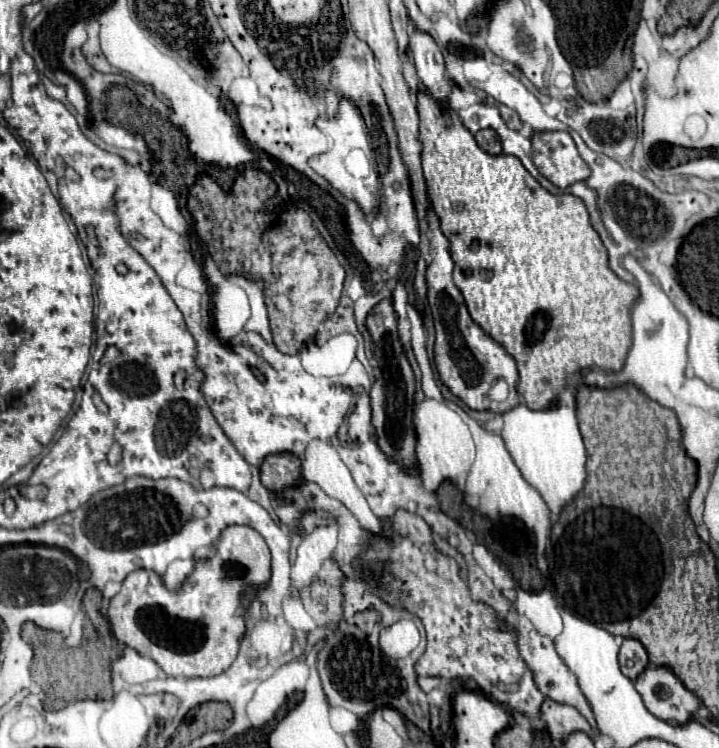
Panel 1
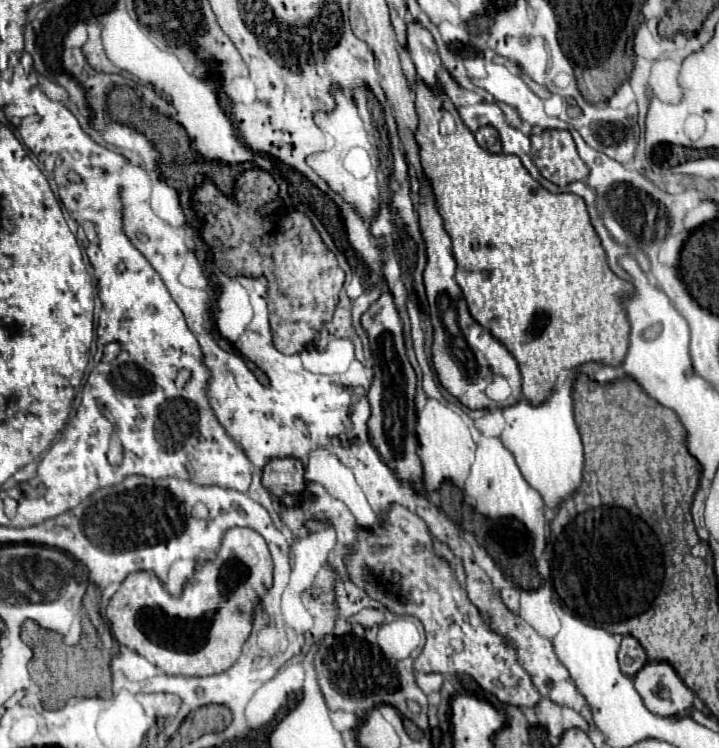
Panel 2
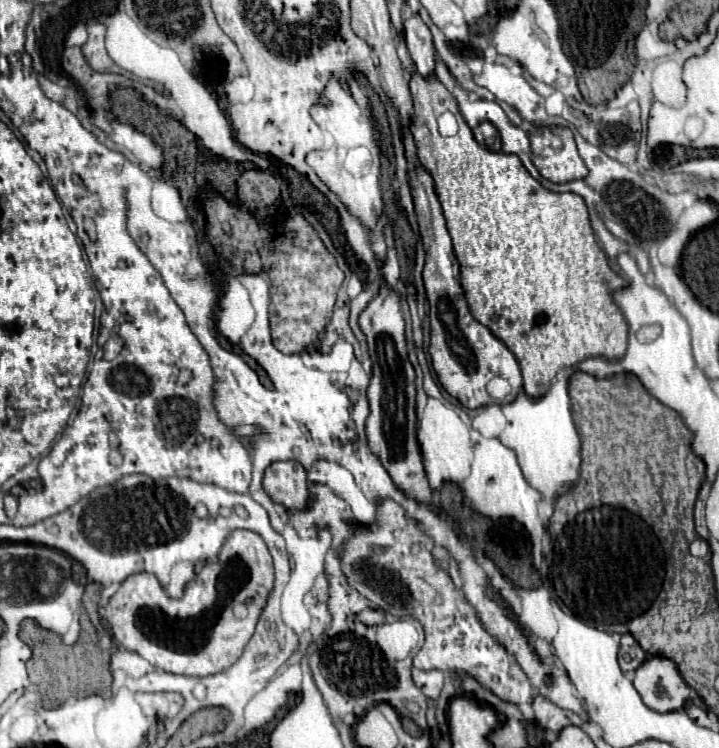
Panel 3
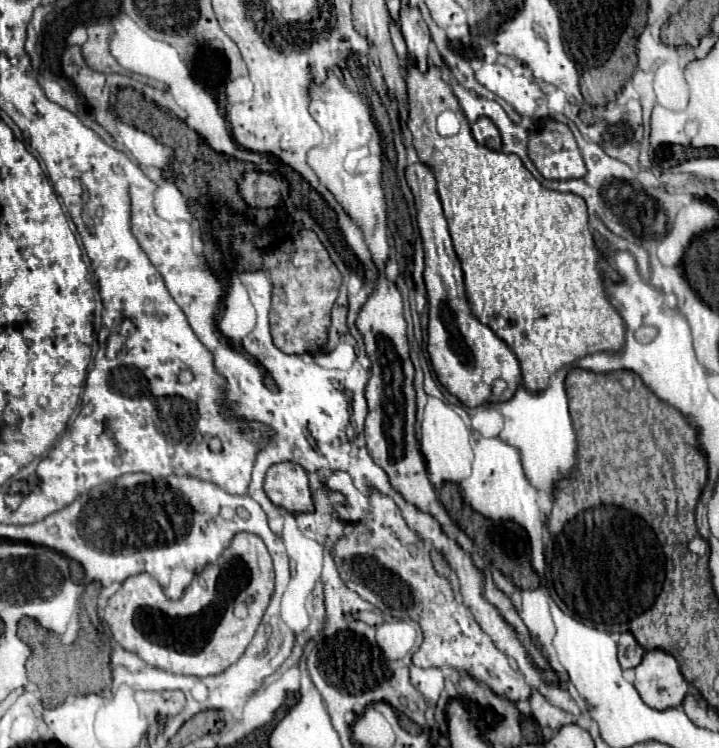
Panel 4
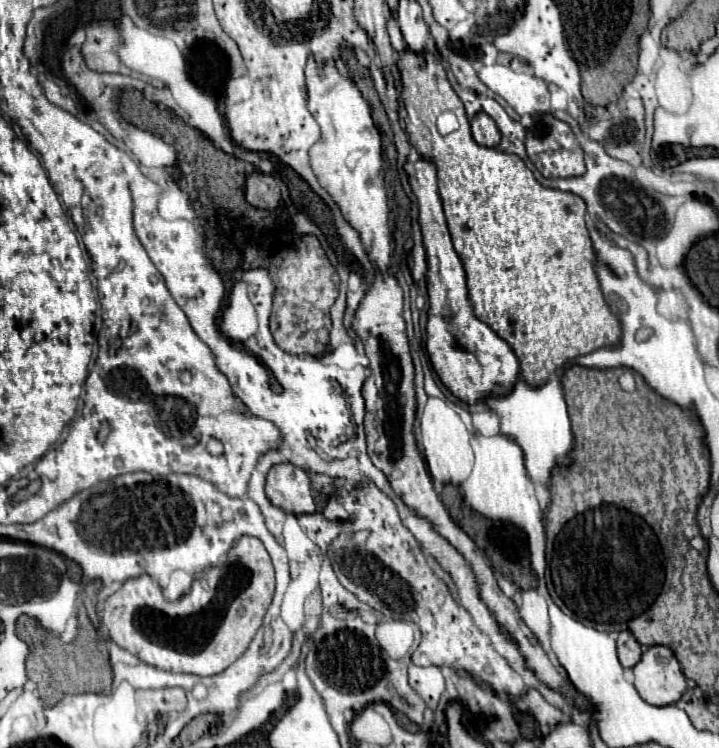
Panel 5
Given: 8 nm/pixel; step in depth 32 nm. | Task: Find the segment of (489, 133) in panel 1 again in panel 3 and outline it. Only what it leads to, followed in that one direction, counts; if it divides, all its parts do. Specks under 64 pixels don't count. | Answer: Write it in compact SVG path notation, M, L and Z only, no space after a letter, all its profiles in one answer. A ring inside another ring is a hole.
M488 122L480 124L478 128L474 128L474 138L476 138L476 142L478 142L480 146L484 146L484 148L488 148L488 150L492 150L492 152L500 152L500 150L502 150L500 134L498 134L498 130L496 130L492 124L488 124Z

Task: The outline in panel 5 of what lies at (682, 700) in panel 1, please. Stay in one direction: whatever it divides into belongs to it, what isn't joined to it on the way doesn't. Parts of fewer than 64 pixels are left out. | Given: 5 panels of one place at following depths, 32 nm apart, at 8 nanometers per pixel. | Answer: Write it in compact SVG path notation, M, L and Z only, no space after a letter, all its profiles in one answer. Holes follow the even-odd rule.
M666 646L646 648L642 660L632 670L634 686L648 704L676 704L688 690L682 668Z

